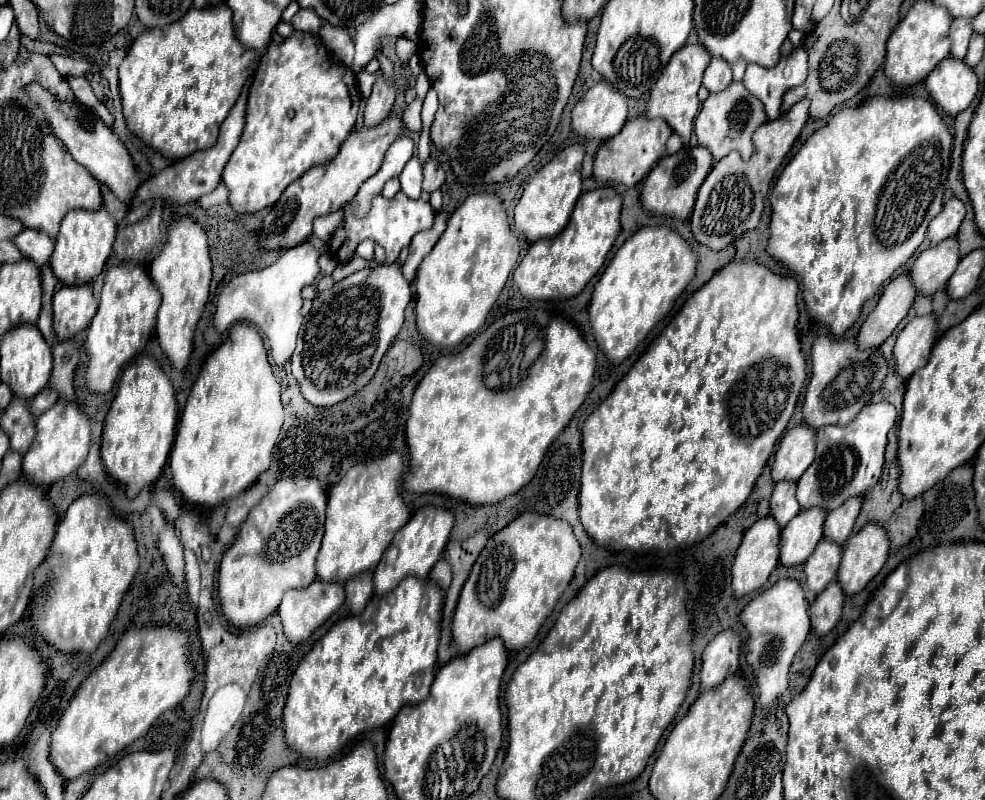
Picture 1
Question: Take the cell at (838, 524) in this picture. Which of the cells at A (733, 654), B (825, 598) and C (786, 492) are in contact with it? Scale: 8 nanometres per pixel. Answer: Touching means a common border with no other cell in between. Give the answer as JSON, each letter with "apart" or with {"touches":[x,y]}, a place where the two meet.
{"A":"apart","B":"apart","C":"apart"}

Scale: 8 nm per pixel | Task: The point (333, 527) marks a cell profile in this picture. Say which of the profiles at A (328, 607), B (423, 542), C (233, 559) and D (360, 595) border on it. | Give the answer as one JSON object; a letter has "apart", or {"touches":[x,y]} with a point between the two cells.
{"A":{"touches":[330,581]},"B":{"touches":[403,526]},"C":{"touches":[322,536]},"D":{"touches":[356,574]}}

